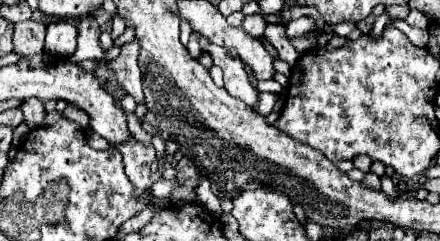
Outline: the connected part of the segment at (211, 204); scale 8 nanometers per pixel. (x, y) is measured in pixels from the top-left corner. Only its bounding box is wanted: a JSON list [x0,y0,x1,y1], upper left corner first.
[196,177,222,215]

